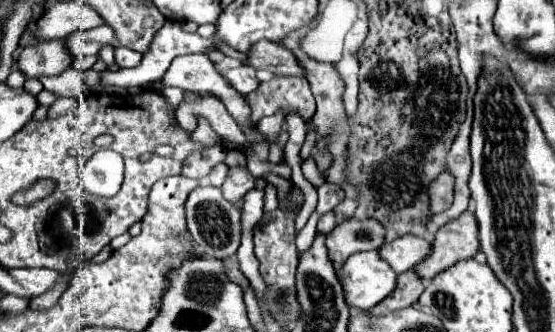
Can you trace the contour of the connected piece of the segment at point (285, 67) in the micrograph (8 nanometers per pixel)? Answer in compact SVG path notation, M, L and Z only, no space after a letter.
M263 41L251 47L249 63L255 69L265 69L265 71L271 71L273 75L305 77L305 69L299 65L293 51L289 51L283 45L271 43L271 41Z

